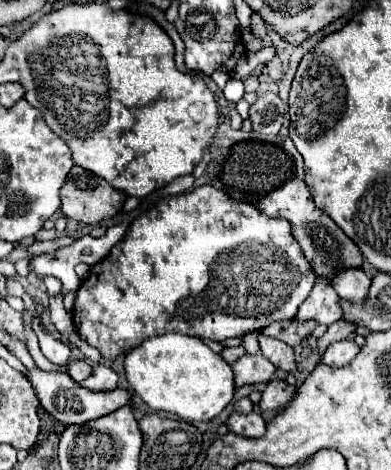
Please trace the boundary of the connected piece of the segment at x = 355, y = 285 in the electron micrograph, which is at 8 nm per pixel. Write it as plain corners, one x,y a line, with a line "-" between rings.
346,268
332,278
332,286
340,298
350,302
362,302
366,300
370,278
364,274
362,268

